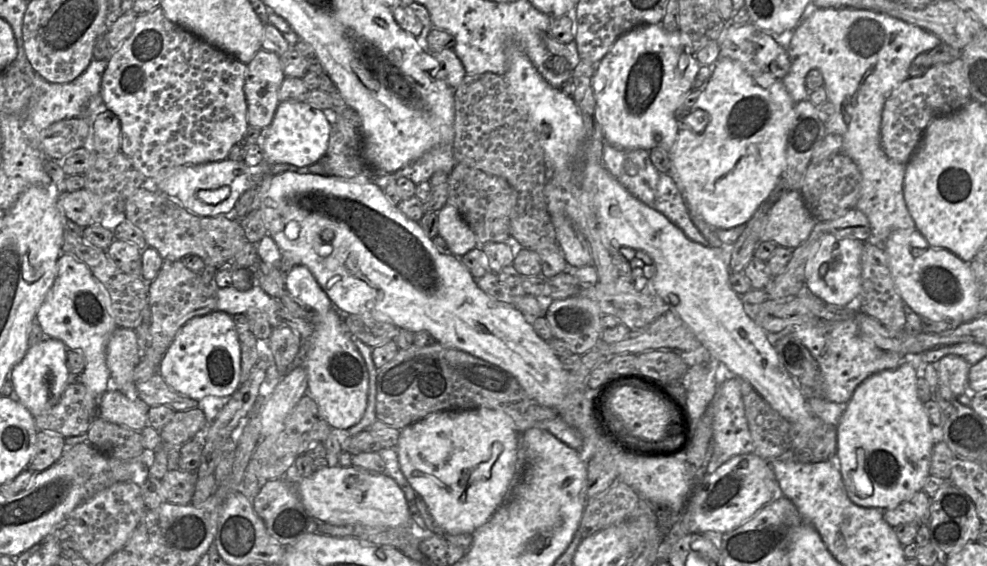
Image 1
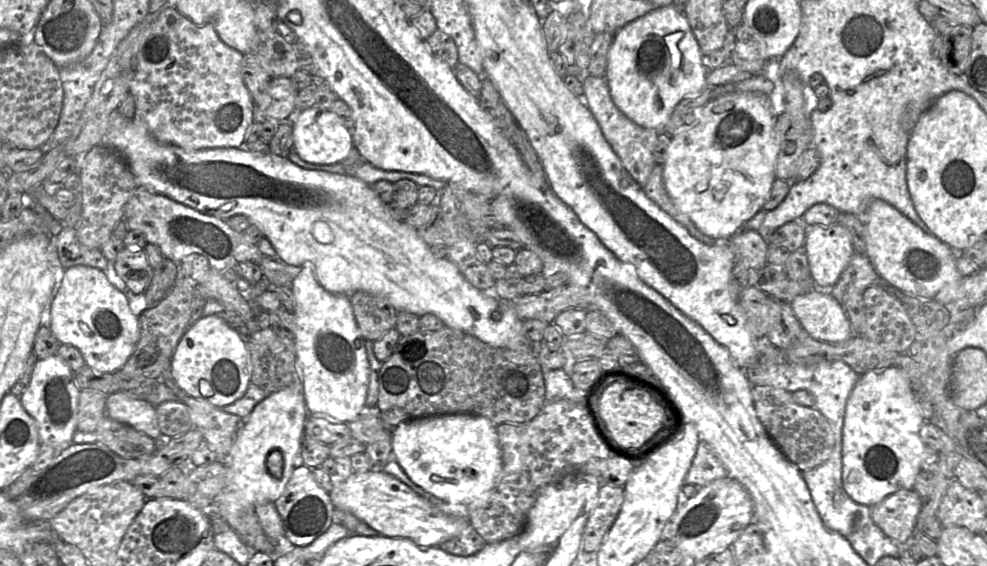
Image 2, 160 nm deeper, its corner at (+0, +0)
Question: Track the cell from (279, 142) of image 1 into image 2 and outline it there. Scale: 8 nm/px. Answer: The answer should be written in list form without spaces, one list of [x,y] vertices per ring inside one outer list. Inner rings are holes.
[[[317,106],[296,111],[293,124],[293,149],[299,157],[311,164],[331,165],[347,159],[354,148],[352,131],[330,110]]]

